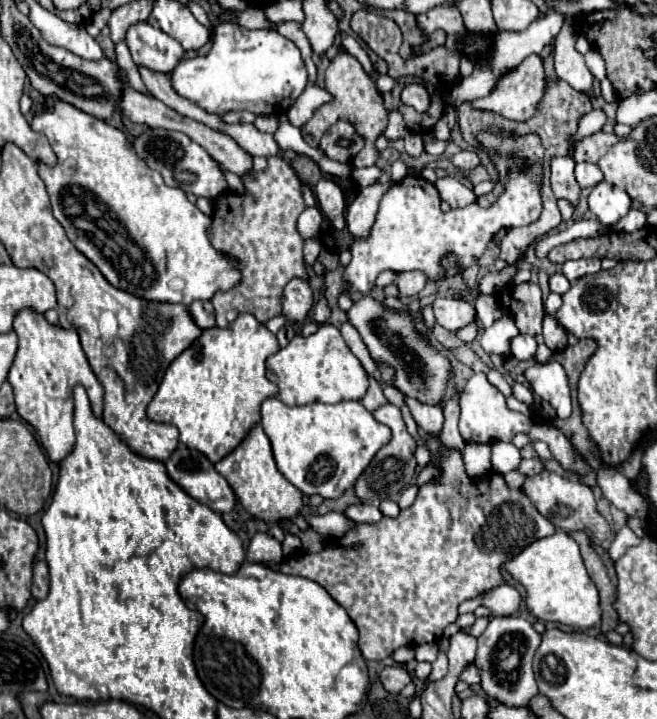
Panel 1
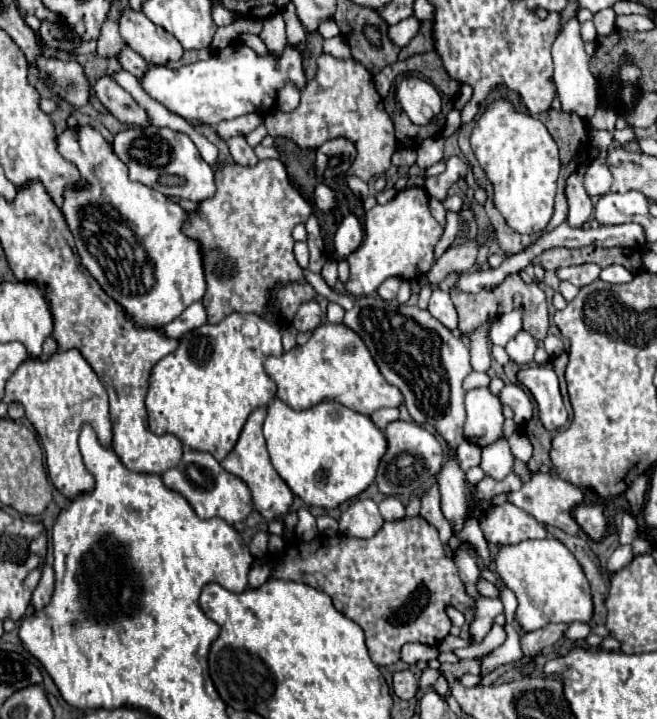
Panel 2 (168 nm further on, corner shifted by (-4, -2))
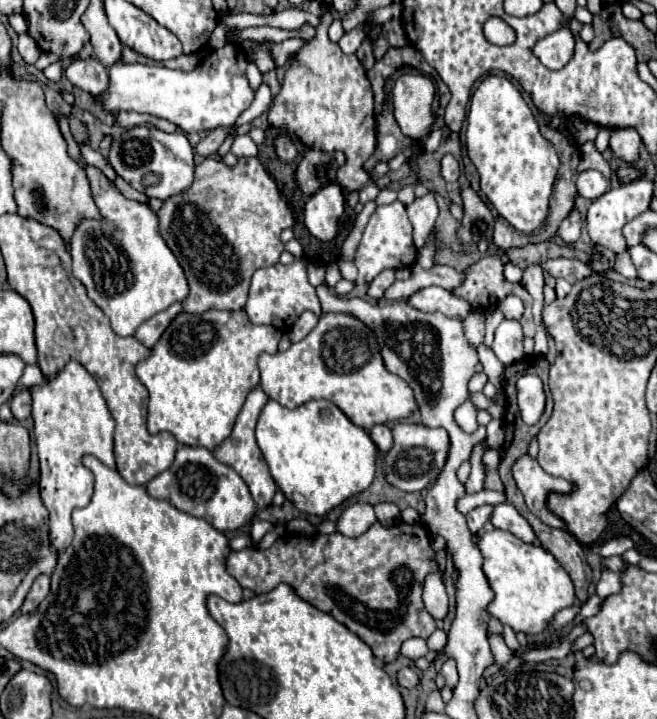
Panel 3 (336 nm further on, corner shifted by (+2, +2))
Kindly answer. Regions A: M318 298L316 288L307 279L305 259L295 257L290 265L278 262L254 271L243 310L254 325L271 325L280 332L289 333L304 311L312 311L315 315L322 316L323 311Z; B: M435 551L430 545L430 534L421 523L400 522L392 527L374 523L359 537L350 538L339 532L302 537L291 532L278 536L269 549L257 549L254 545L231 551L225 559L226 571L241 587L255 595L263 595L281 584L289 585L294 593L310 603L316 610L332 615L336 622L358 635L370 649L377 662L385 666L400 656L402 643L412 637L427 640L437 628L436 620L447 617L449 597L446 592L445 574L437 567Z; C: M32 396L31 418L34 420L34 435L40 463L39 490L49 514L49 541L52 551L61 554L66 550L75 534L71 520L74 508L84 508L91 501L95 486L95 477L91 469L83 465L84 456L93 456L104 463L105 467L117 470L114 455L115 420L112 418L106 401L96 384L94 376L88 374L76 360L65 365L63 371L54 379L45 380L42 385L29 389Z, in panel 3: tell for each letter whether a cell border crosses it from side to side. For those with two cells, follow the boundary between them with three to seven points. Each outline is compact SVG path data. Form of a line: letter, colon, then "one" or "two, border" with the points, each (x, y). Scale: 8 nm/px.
A: one
B: two, border (437, 569), (430, 571), (423, 578), (421, 594), (425, 610), (435, 621)
C: one

